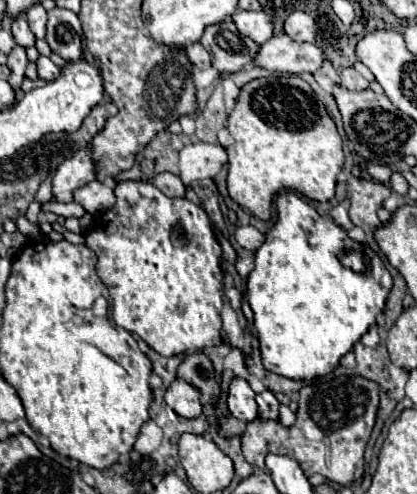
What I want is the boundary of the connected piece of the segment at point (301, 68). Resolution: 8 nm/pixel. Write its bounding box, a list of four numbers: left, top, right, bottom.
[253,33,323,75]

